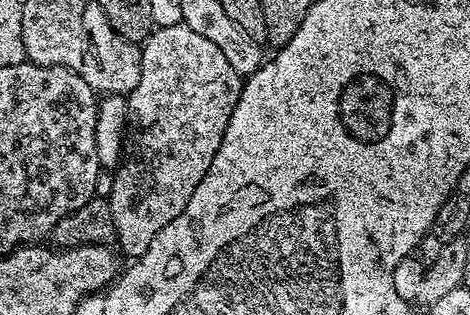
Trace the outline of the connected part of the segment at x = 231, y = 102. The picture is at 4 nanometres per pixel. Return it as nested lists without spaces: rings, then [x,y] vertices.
[[[184,23],[156,28],[144,41],[140,57],[142,78],[138,78],[138,86],[127,97],[127,102],[131,123],[148,132],[144,140],[148,153],[141,160],[131,154],[121,159],[114,172],[116,177],[112,180],[112,193],[106,196],[114,214],[116,244],[121,253],[124,251],[131,258],[146,254],[150,242],[158,238],[160,231],[170,226],[182,210],[186,210],[194,190],[198,190],[198,182],[206,178],[206,170],[210,170],[214,154],[218,154],[218,146],[222,146],[230,114],[234,114],[242,87],[241,76],[230,66],[222,51]]]

